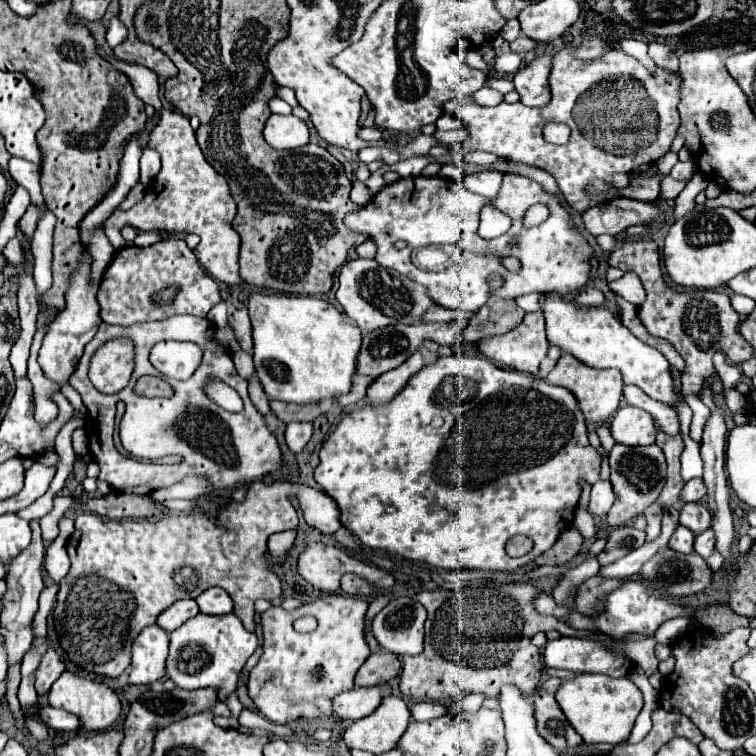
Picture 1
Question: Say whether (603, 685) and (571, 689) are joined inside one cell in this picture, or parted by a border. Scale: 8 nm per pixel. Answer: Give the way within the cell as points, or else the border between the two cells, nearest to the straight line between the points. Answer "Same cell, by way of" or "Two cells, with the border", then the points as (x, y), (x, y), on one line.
Same cell, by way of (598, 680), (584, 692)

